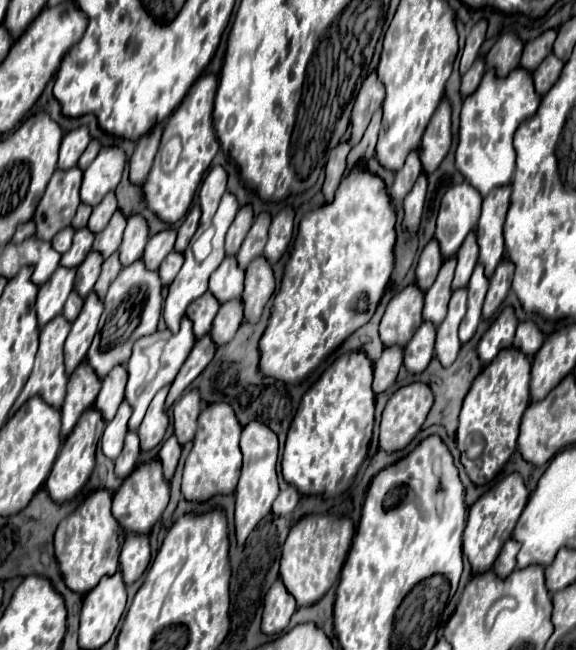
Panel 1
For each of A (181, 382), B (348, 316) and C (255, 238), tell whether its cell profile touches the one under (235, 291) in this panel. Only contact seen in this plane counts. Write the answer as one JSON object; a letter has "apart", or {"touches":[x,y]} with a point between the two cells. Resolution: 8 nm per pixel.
{"A":"apart","B":"apart","C":{"touches":[238,265]}}

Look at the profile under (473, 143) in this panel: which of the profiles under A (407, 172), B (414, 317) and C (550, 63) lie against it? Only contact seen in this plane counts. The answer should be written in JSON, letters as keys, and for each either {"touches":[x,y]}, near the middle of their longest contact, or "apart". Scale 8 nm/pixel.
{"A":"apart","B":"apart","C":{"touches":[533,85]}}

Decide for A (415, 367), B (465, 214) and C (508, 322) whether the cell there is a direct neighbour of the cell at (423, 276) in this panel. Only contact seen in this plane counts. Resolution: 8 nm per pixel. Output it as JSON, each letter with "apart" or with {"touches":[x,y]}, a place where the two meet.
{"A":"apart","B":{"touches":[439,248]},"C":"apart"}

